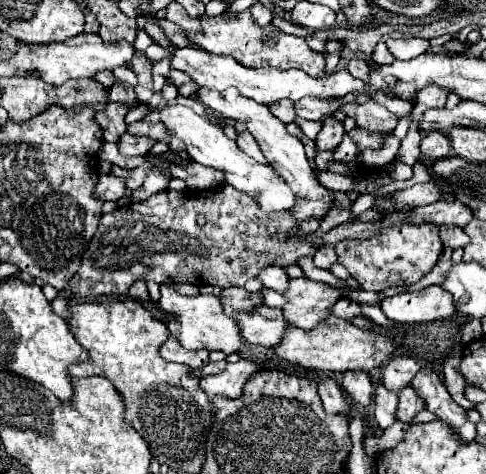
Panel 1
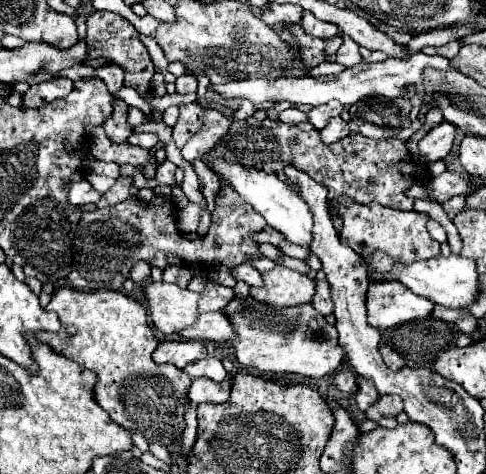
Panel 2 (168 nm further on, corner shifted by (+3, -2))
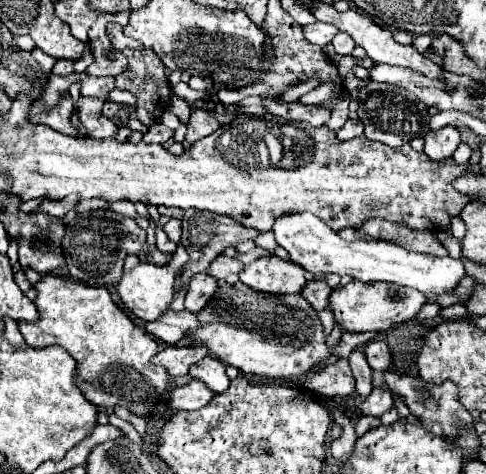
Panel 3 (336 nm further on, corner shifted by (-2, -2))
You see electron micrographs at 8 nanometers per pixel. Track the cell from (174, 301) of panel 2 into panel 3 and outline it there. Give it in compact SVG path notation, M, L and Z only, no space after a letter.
M178 244L176 252L174 252L174 256L172 256L172 260L170 260L170 264L166 264L166 266L154 266L154 264L150 264L150 262L142 262L142 264L138 264L132 272L124 272L124 274L122 274L122 280L120 280L118 286L116 286L116 290L118 290L118 294L120 294L122 302L124 302L124 306L126 306L130 312L134 312L138 318L142 318L144 322L154 322L154 320L158 320L166 310L170 310L170 304L172 304L172 300L174 300L174 296L176 296L176 290L174 290L176 272L178 272L188 260L190 260L188 250L186 250L182 244Z

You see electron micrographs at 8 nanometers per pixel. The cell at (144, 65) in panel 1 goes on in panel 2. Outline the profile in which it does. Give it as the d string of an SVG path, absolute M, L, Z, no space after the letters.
M95 12L87 18L87 46L89 46L89 58L107 58L123 66L125 80L123 84L129 88L135 88L139 96L147 96L151 92L151 78L155 74L151 56L147 48L137 38L137 30L131 22L127 22L123 16L113 12Z

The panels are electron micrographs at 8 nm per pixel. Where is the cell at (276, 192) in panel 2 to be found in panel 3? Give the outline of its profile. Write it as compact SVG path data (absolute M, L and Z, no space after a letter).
M294 212L284 214L272 228L276 242L290 252L292 262L300 264L304 270L322 276L326 272L336 272L340 276L348 274L360 282L394 282L400 286L410 286L426 296L428 302L436 302L438 296L452 292L458 282L466 276L462 260L454 260L450 256L438 258L430 254L408 252L402 246L392 242L344 242L330 226L326 226L320 218L310 212Z

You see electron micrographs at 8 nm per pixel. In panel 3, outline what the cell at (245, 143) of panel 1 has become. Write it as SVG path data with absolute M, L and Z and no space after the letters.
M186 102L186 104L192 106L192 116L190 116L190 126L188 126L186 140L182 146L184 146L184 150L190 150L192 142L196 142L198 138L206 138L206 134L214 134L214 130L218 130L220 122L208 108L196 108L194 102Z

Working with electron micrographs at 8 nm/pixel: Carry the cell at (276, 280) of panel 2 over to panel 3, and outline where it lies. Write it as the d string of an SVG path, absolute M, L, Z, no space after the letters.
M278 256L260 258L248 264L244 272L240 272L240 280L254 290L270 294L300 294L302 286L306 286L304 270Z

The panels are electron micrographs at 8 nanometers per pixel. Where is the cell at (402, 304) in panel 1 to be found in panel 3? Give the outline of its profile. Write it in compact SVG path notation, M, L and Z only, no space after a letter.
M352 280L344 288L338 288L330 294L328 308L332 310L336 322L346 328L348 332L384 332L394 324L408 322L416 318L416 314L424 308L426 298L418 294L418 290L410 290L406 286L390 286L388 282L374 282L364 284Z

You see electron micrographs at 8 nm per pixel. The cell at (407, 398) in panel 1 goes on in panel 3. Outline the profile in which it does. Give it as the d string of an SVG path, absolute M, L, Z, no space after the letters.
M374 388L372 394L362 402L362 414L370 414L370 416L378 416L378 418L392 408L394 408L392 392L384 390L384 388Z

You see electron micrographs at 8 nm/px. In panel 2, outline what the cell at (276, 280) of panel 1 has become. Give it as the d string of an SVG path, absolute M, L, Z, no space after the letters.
M249 264L231 266L231 268L229 268L229 274L231 274L235 280L247 282L249 286L261 286L261 274L259 274L253 266L249 266Z

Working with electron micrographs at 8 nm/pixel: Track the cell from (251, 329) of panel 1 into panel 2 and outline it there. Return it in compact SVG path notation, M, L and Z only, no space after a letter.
M223 312L199 314L191 326L179 332L179 336L183 340L213 340L225 344L229 338L233 338L233 326L229 326L229 320Z

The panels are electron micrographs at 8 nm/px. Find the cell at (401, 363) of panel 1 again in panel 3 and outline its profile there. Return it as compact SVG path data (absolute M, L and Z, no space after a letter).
M384 340L368 342L364 354L366 354L366 360L372 370L388 370L392 366L392 354Z

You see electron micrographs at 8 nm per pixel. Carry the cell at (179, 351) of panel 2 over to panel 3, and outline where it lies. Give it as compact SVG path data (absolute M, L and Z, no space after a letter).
M168 346L168 348L160 350L152 358L152 362L164 366L168 370L168 374L172 378L176 378L176 376L186 376L188 374L188 368L192 364L200 362L204 356L208 356L208 352L206 352L204 346L184 346L184 348Z

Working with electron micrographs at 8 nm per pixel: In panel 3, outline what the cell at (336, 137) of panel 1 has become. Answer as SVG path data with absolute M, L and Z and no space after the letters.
M348 118L346 124L336 132L336 138L338 140L352 140L362 134L364 134L364 124L358 118Z

